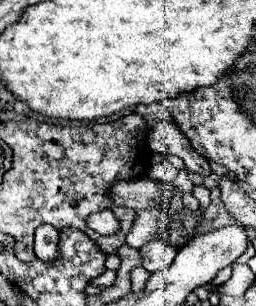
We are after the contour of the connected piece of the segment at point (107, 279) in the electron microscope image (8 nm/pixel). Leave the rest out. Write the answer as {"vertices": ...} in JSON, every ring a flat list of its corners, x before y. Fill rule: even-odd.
{"vertices":[[106,270,102,276,94,278,94,280,92,280,92,284,94,284,94,286,98,286,100,290,104,290,104,288,110,288,110,286,114,284,114,280,116,280,116,272,114,272,114,270]]}

